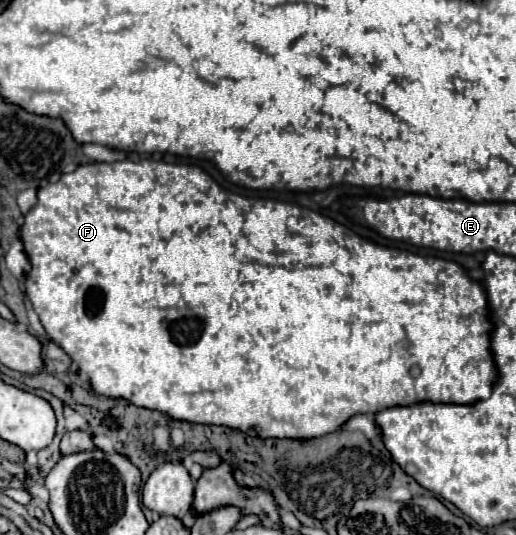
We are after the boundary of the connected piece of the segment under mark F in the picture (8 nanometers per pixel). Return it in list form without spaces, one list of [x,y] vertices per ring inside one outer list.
[[[126,158],[125,161],[115,161],[115,163],[87,163],[87,165],[79,165],[73,173],[65,173],[57,183],[49,183],[43,189],[37,189],[37,203],[33,205],[33,209],[29,213],[23,215],[23,225],[21,225],[21,241],[23,241],[23,249],[25,255],[31,263],[31,271],[25,273],[25,297],[31,301],[33,311],[39,315],[47,337],[61,347],[69,359],[73,361],[73,365],[77,365],[77,373],[85,373],[89,383],[91,383],[91,391],[99,393],[99,395],[107,395],[107,397],[121,397],[131,401],[137,407],[145,407],[145,409],[157,409],[165,415],[169,415],[171,419],[177,421],[189,421],[189,423],[207,423],[207,425],[225,425],[231,429],[239,429],[247,435],[257,435],[257,437],[289,437],[289,439],[313,439],[313,437],[321,437],[325,433],[333,433],[333,429],[339,429],[349,417],[353,417],[353,413],[377,413],[381,409],[387,407],[395,407],[395,405],[413,405],[417,401],[431,401],[431,403],[475,403],[479,399],[485,399],[491,389],[493,383],[497,379],[497,371],[495,371],[495,363],[493,363],[493,355],[489,351],[489,333],[493,329],[491,321],[489,321],[489,309],[487,309],[487,297],[483,287],[477,281],[471,281],[463,269],[453,263],[453,261],[445,261],[445,259],[437,259],[437,257],[421,257],[403,249],[391,249],[391,247],[383,247],[383,245],[375,245],[359,235],[355,235],[353,231],[349,231],[347,227],[335,223],[329,217],[323,217],[315,211],[302,207],[293,203],[285,203],[281,201],[273,201],[273,199],[247,199],[235,193],[229,193],[225,189],[221,189],[201,167],[195,165],[179,165],[179,163],[165,163],[162,160],[141,159],[140,161],[132,161]]]

